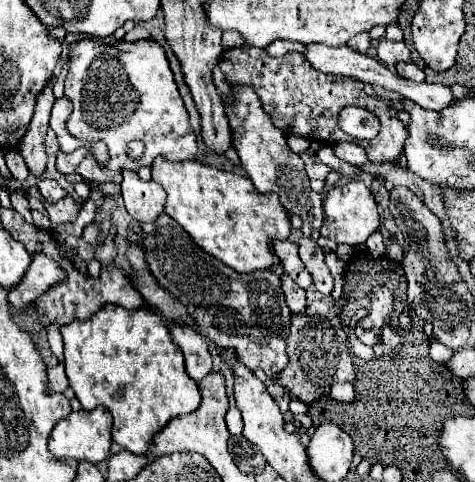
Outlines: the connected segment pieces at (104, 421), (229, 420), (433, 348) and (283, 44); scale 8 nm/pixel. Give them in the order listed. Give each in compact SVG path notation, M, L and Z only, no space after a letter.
M98 406L90 412L86 412L86 410L72 412L54 426L54 430L50 432L50 438L48 438L48 448L56 460L74 458L78 462L98 464L98 462L106 460L110 454L110 444L112 444L110 430L112 430L112 414L104 406Z
M230 408L228 414L226 414L226 424L228 424L228 430L230 434L240 434L242 432L242 416L236 408Z
M438 340L430 342L430 358L432 358L432 362L436 362L440 366L446 366L446 364L450 364L452 356L454 356L454 352L448 346L444 346L442 342L438 342Z
M280 40L280 42L274 42L274 44L270 44L270 46L266 48L266 52L268 52L270 56L282 56L282 54L286 54L286 52L290 52L290 50L304 52L304 50L306 50L306 44L302 44L302 42L286 42L286 40Z

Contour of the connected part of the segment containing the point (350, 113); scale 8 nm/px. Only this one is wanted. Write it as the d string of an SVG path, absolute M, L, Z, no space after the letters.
M346 106L338 116L338 126L348 136L358 138L358 140L370 140L380 130L378 118L366 108L358 108L358 106Z

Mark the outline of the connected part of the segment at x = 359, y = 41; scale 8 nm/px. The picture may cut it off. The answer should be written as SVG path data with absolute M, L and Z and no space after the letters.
M364 32L364 34L360 34L360 36L356 36L356 38L352 38L352 40L348 42L348 46L364 54L364 52L368 50L368 46L370 46L370 34L368 34L368 32Z

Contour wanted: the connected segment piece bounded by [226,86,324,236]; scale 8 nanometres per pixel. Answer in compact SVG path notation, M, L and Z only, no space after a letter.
M236 86L236 88L232 88L232 92L234 92L234 106L232 108L226 106L226 114L230 118L234 144L236 144L242 168L246 170L248 178L254 182L254 186L260 194L266 194L266 192L278 194L280 204L288 212L302 218L302 228L300 228L302 234L310 236L312 228L322 226L324 212L322 212L320 194L316 194L310 188L310 178L304 170L302 158L288 148L284 132L280 132L278 128L272 126L272 122L268 120L268 114L260 108L260 100L252 92L252 88Z

